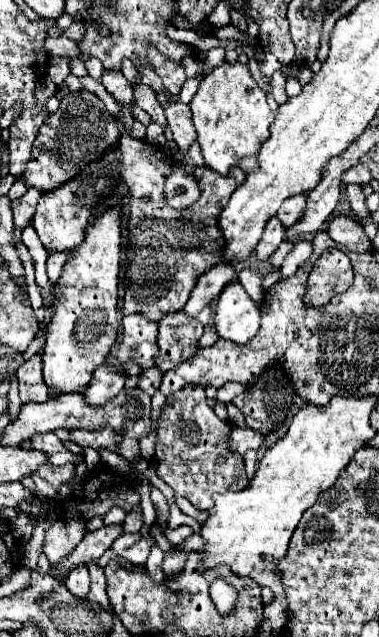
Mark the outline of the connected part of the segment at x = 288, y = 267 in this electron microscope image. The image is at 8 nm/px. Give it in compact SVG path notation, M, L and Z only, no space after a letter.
M299 240L295 244L295 248L287 254L287 258L283 260L283 266L281 266L281 278L287 278L291 274L295 274L295 270L309 260L309 256L313 254L313 244L307 242L307 240Z

